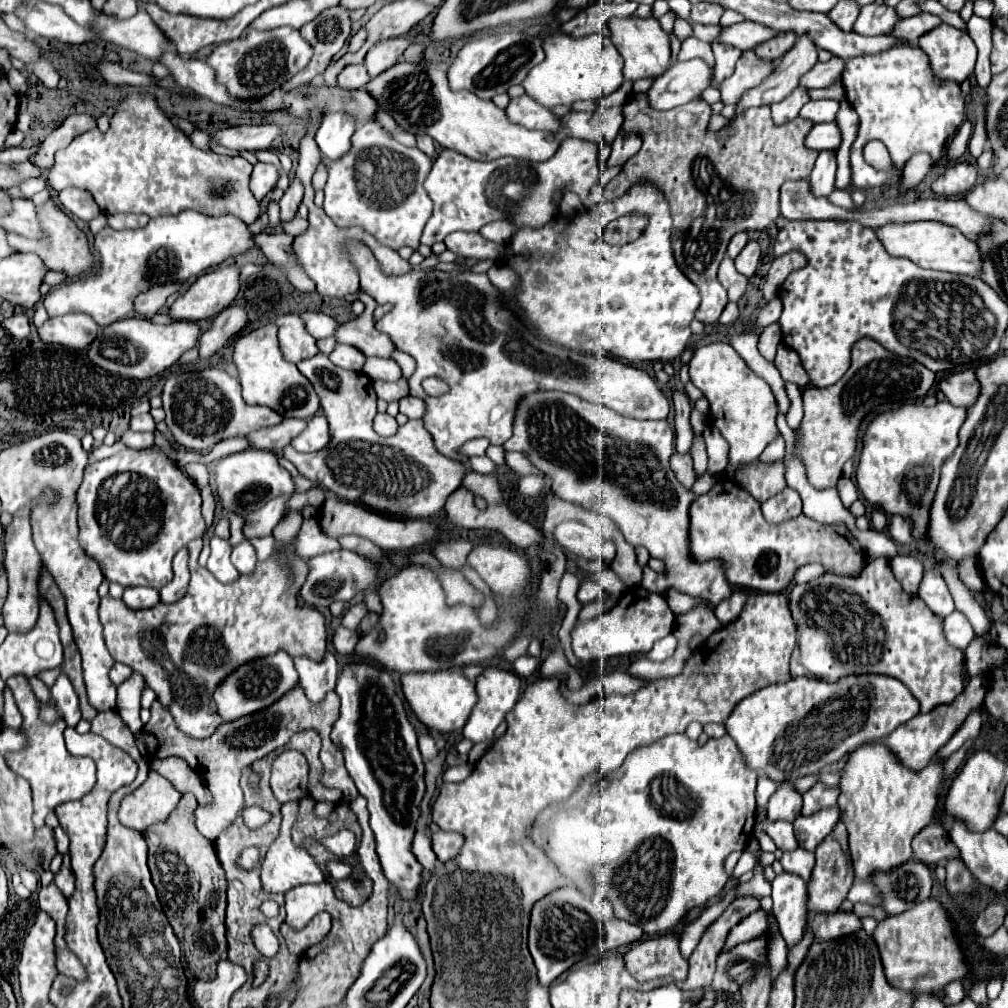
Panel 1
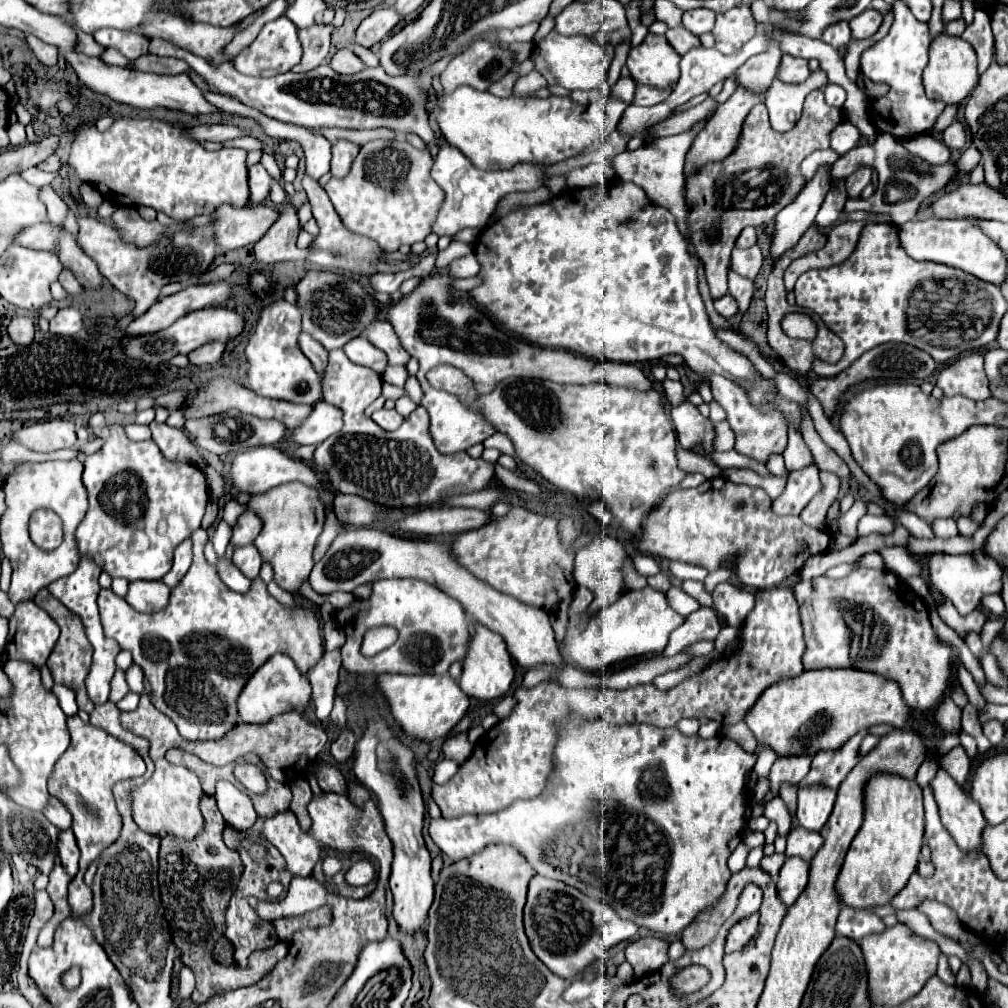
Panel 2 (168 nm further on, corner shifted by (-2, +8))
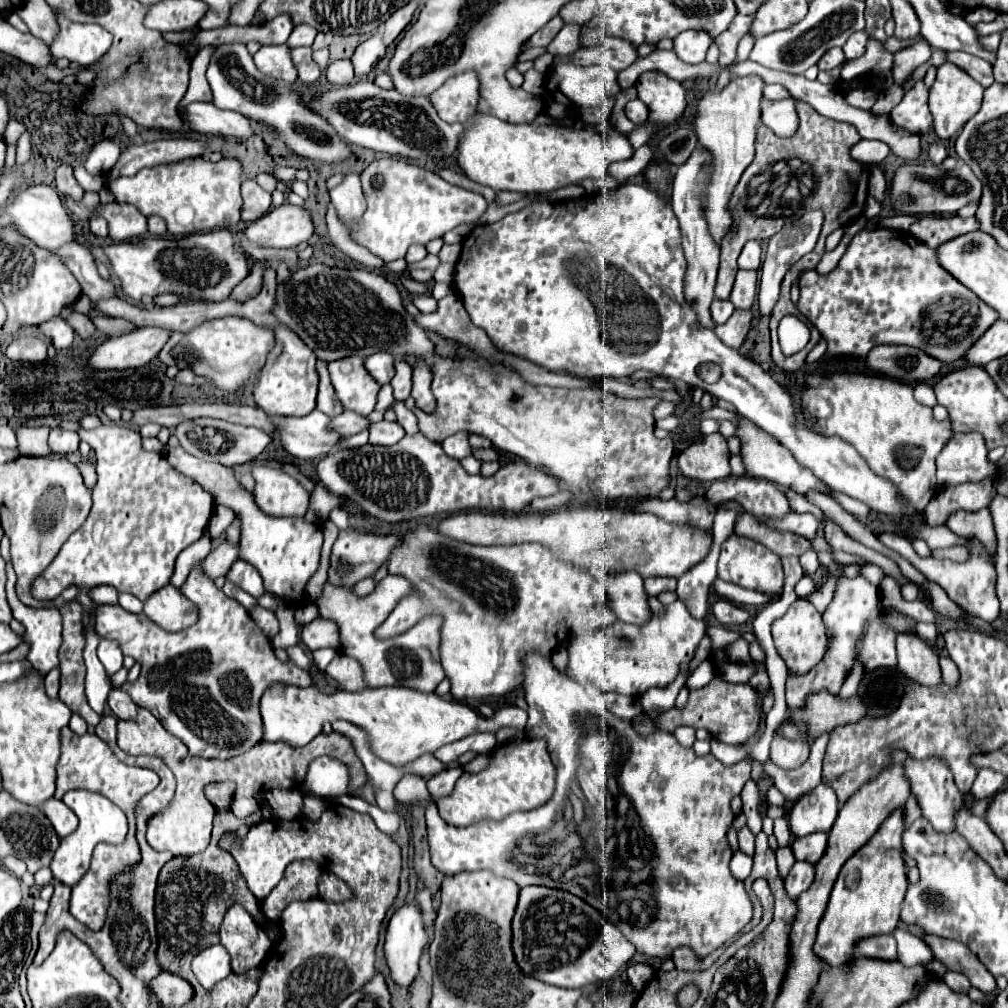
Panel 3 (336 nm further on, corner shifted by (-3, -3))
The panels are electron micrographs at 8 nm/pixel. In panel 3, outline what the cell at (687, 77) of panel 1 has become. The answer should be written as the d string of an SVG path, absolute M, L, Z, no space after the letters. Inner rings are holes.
M640 99L630 101L630 103L626 105L624 113L626 113L626 117L628 117L630 121L634 121L634 123L644 123L644 121L648 119L648 109L644 107L644 103L642 103Z

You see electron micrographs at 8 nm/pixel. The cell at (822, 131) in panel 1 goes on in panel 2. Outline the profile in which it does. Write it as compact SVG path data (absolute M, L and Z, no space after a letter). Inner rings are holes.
M843 120L837 128L833 128L833 132L829 136L831 136L831 148L839 156L845 154L845 152L849 152L851 148L855 148L857 146L857 140L859 140L857 126L849 124L849 120Z

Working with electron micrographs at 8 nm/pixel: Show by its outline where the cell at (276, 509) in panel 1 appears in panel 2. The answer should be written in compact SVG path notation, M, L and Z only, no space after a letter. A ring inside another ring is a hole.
M247 508L239 516L237 524L233 526L233 538L231 540L239 548L239 546L245 546L245 544L251 544L259 536L259 532L261 532L261 518L253 510Z

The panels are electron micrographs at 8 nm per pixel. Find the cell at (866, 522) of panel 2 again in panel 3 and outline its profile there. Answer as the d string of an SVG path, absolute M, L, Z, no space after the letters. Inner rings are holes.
M880 533L878 539L892 551L900 553L902 557L906 557L908 561L914 563L914 567L930 581L936 581L938 585L944 587L944 591L948 593L948 597L958 603L964 611L968 613L974 613L978 615L980 619L992 623L1000 617L1000 607L998 607L998 597L996 597L996 569L994 569L994 563L988 555L988 551L984 549L984 545L976 539L972 539L970 543L970 559L966 563L954 563L950 559L936 559L936 557L928 557L928 559L922 559L916 555L916 551L912 549L912 543L910 539L902 537L902 535L896 535L896 533Z

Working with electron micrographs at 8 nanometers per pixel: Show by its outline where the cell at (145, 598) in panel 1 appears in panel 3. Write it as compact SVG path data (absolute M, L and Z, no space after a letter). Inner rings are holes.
M174 585L150 595L144 603L144 613L166 631L180 631L198 621L198 609Z

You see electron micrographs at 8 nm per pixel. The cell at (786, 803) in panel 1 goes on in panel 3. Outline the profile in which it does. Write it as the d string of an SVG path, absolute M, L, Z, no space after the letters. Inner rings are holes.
M774 733L774 741L770 745L770 759L782 767L782 769L794 769L800 767L810 753L810 743L802 743L802 739L798 741L790 741L790 739L782 739L778 733Z

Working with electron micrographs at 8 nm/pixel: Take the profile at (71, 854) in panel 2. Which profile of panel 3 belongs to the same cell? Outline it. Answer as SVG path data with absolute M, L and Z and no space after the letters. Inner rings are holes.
M74 789L74 791L68 791L62 801L74 811L76 817L80 819L80 825L78 829L64 837L60 841L60 847L50 863L50 869L54 873L54 879L64 883L64 885L76 885L84 873L88 871L88 865L90 865L90 857L92 857L92 849L100 843L100 841L106 841L106 843L122 843L126 839L126 833L128 833L128 819L124 815L124 811L120 807L116 807L114 803L110 803L106 797L98 795L98 793L92 793L92 791L86 791L86 789Z

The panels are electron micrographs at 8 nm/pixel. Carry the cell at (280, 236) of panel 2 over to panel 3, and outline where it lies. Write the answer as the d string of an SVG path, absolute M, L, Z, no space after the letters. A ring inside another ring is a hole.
M254 263L250 275L232 289L230 299L238 301L238 303L244 303L246 299L252 299L254 295L258 295L260 289L262 289L262 265Z

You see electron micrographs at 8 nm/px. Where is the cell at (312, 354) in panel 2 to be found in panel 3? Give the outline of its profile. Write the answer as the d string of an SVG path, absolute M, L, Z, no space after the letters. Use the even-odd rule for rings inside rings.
M318 361L318 365L316 365L318 375L320 375L320 389L318 389L316 409L326 413L328 417L334 417L334 415L340 415L344 411L344 407L342 407L342 403L338 403L338 397L334 395L334 387L330 383L330 375L328 375L326 365L328 365L326 361Z

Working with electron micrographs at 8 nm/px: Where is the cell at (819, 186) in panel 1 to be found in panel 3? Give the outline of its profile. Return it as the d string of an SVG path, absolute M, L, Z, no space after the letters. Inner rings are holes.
M810 211L806 215L802 215L798 221L788 221L780 233L776 233L770 239L768 251L766 251L766 259L762 263L762 277L760 277L760 291L758 291L758 309L760 309L760 317L770 315L776 301L780 299L780 283L786 275L786 271L806 253L810 253L818 241L820 229L824 223L824 215L818 211Z

